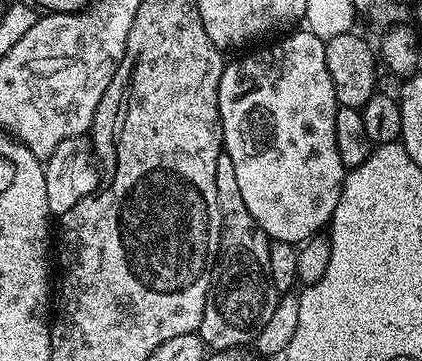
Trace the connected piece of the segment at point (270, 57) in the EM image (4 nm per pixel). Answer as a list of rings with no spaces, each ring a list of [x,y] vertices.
[[[302,29],[281,40],[269,49],[251,51],[233,62],[231,60],[224,66],[221,83],[218,86],[218,111],[222,123],[224,154],[227,154],[236,170],[237,185],[240,186],[241,197],[244,198],[245,207],[253,213],[253,221],[267,234],[268,239],[277,242],[287,242],[294,245],[318,236],[330,224],[333,213],[337,209],[337,201],[341,197],[343,176],[345,168],[341,161],[341,153],[337,149],[337,113],[340,102],[335,96],[333,79],[329,77],[329,65],[325,65],[325,41],[310,29]]]

